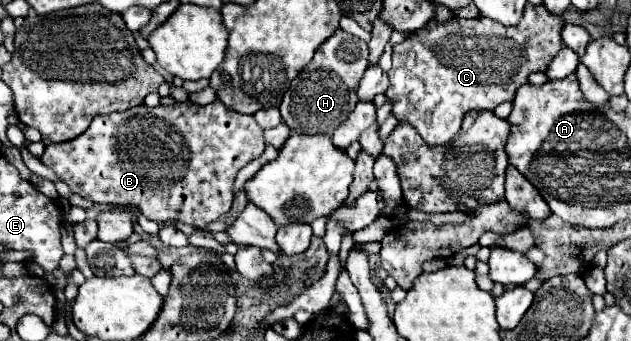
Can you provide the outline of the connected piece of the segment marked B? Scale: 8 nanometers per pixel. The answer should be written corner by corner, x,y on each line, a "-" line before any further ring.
216,100
206,106
176,102
172,106
160,104
156,108
146,108
142,104
118,114
96,116
84,136
64,144
48,144
42,154
42,162
52,168
74,194
90,202
122,206
136,204
140,210
144,210
148,220
176,220
194,228
206,228
232,208
232,184
238,170
258,158
262,152
264,136
254,118
242,112
232,112
232,108
224,108
224,104

